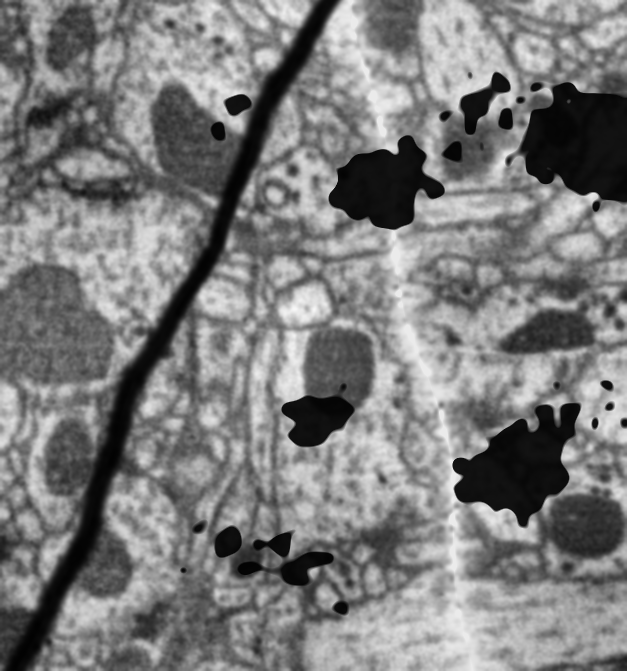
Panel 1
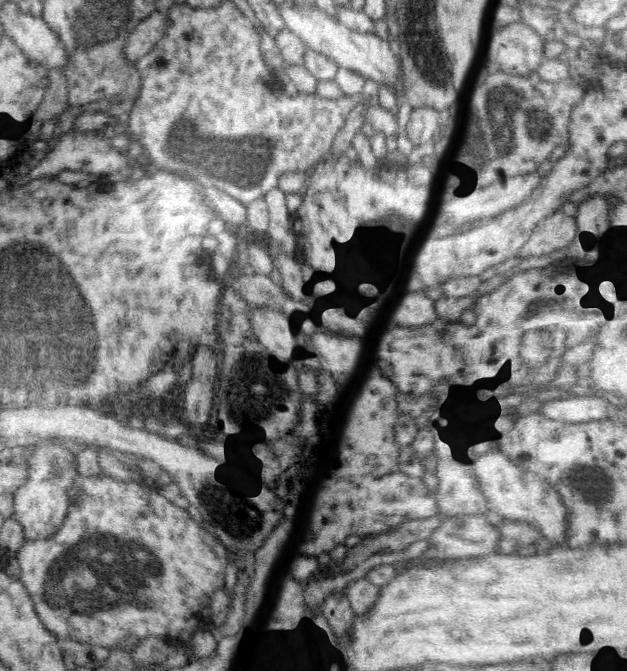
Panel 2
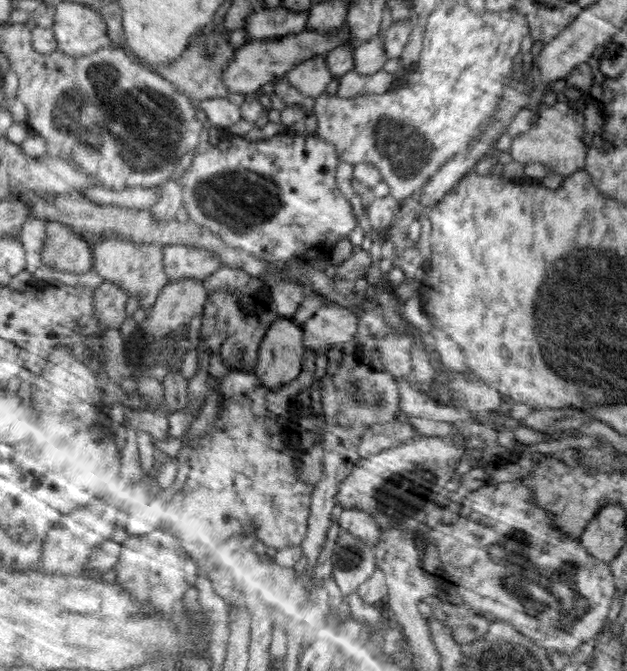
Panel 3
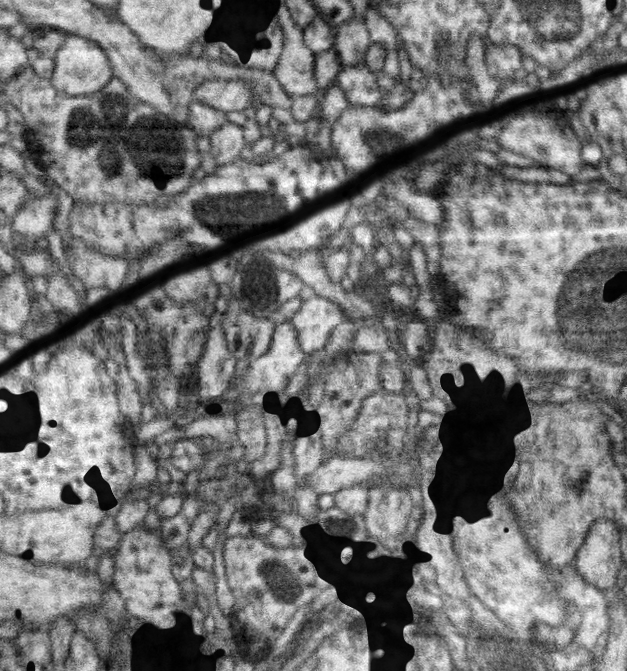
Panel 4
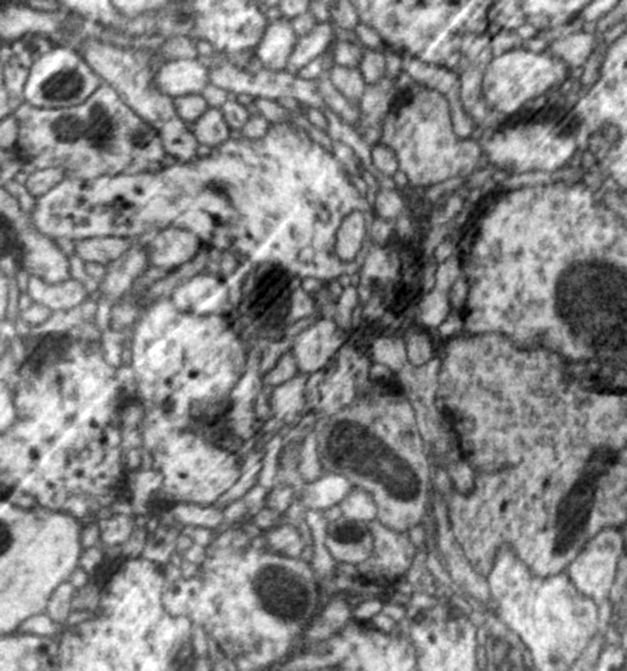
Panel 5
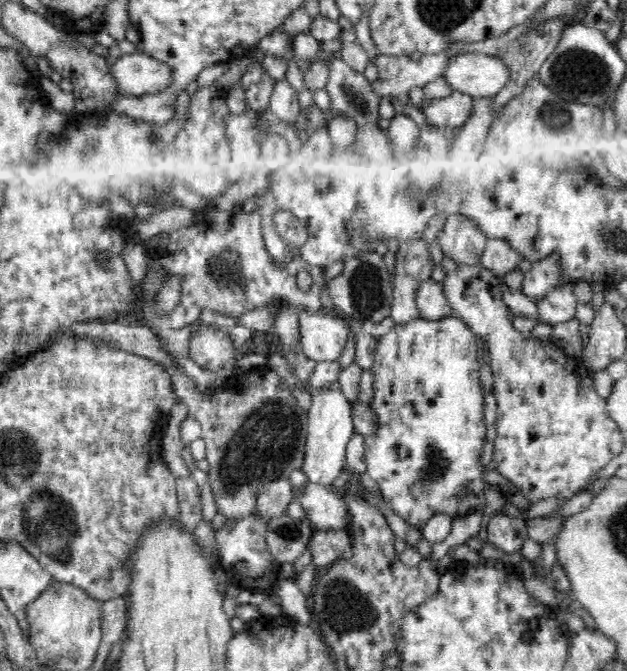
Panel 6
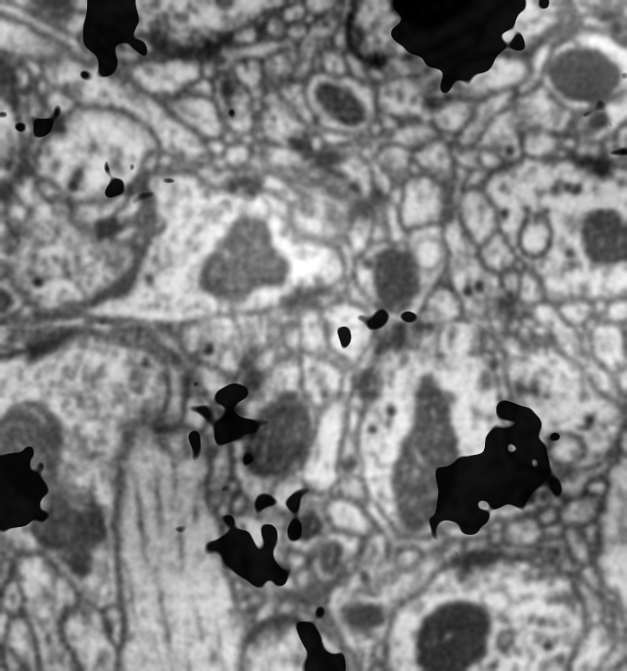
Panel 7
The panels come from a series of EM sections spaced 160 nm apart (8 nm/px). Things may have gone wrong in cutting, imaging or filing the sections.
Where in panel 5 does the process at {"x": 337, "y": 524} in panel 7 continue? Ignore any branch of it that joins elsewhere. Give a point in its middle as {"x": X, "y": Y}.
{"x": 329, "y": 491}

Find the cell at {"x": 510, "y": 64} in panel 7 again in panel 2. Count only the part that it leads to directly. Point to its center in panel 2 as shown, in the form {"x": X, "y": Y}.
{"x": 365, "y": 53}

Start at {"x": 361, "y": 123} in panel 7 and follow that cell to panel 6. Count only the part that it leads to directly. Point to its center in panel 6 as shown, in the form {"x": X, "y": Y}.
{"x": 349, "y": 92}

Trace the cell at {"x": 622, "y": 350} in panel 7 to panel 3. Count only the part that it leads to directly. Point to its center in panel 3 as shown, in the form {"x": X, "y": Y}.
{"x": 6, "y": 260}

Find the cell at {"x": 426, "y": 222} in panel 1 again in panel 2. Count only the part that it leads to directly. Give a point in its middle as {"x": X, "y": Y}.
{"x": 490, "y": 202}

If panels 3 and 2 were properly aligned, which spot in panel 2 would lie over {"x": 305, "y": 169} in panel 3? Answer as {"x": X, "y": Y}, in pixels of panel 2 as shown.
{"x": 338, "y": 186}

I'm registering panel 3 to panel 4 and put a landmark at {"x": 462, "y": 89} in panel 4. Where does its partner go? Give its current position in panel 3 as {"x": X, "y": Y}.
{"x": 465, "y": 67}

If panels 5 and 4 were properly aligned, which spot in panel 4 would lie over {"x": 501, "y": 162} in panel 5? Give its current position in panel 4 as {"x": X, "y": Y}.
{"x": 497, "y": 147}

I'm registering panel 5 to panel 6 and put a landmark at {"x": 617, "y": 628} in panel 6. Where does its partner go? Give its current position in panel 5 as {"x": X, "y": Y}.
{"x": 6, "y": 627}

